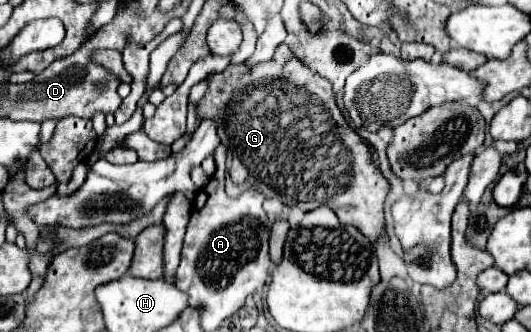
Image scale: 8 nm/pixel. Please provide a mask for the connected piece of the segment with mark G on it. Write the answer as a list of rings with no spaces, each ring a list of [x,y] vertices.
[[[286,44],[276,48],[276,56],[260,62],[254,68],[232,64],[222,74],[206,78],[208,90],[196,102],[196,120],[214,120],[218,138],[226,146],[228,176],[234,184],[244,184],[260,190],[266,198],[278,198],[288,206],[300,206],[304,212],[328,206],[342,224],[356,226],[366,238],[376,240],[384,230],[382,204],[388,192],[388,182],[372,162],[368,144],[348,126],[334,102],[332,84],[294,58]]]

